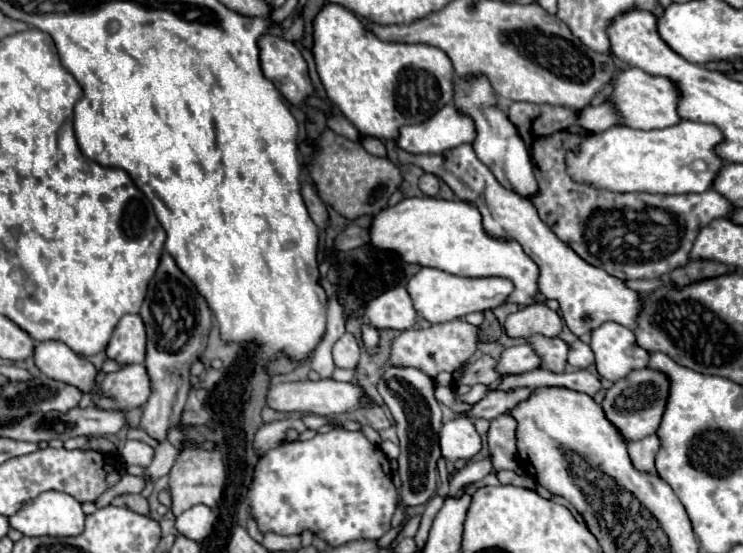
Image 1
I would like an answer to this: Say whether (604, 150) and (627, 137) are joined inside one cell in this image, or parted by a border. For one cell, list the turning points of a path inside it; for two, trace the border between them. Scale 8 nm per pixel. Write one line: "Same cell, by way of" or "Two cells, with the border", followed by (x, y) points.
Same cell, by way of (616, 145)

